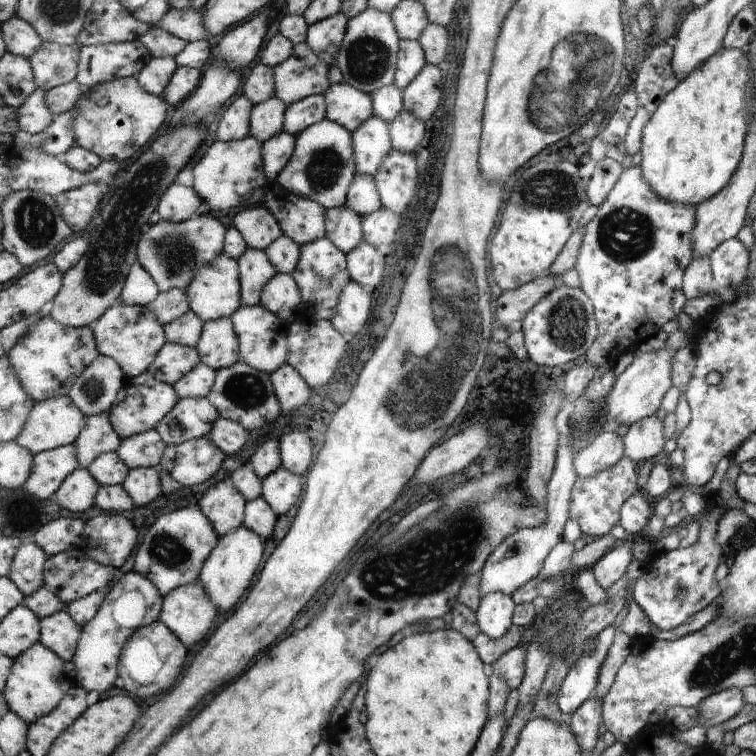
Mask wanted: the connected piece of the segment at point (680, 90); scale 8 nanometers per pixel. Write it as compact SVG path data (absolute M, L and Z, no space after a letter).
M723 46L662 99L644 125L639 164L657 195L673 203L698 206L729 184L744 156L746 84L748 58L740 49Z

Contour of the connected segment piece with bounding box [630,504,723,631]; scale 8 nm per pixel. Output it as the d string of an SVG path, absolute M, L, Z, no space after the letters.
M712 504L704 516L696 518L700 520L697 542L687 548L673 549L651 558L642 576L633 584L630 597L642 608L656 631L674 630L690 616L706 608L720 594L720 586L714 578L714 572L722 554L720 545L715 540L722 514L723 509Z

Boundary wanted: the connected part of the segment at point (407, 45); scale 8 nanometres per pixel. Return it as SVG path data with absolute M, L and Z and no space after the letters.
M401 38L393 84L400 90L406 89L426 64L428 60L425 58L425 51L421 43Z

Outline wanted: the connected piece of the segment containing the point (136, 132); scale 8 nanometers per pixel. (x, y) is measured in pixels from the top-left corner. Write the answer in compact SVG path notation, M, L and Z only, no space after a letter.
M138 77L117 78L92 88L76 105L74 130L77 144L98 153L104 161L124 164L126 160L139 156L158 130L164 128L168 120L167 100L147 91Z

